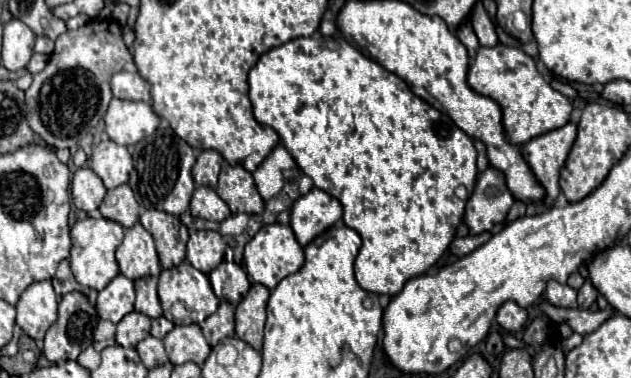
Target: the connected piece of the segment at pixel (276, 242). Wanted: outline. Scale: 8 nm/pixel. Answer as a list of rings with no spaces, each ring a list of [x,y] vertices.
[[[275,222],[275,224],[263,226],[253,236],[253,240],[245,246],[245,258],[243,260],[245,260],[245,266],[247,266],[245,270],[253,278],[253,282],[263,284],[269,290],[273,290],[285,276],[295,274],[303,266],[303,248],[295,240],[291,226],[283,226],[283,224]]]

